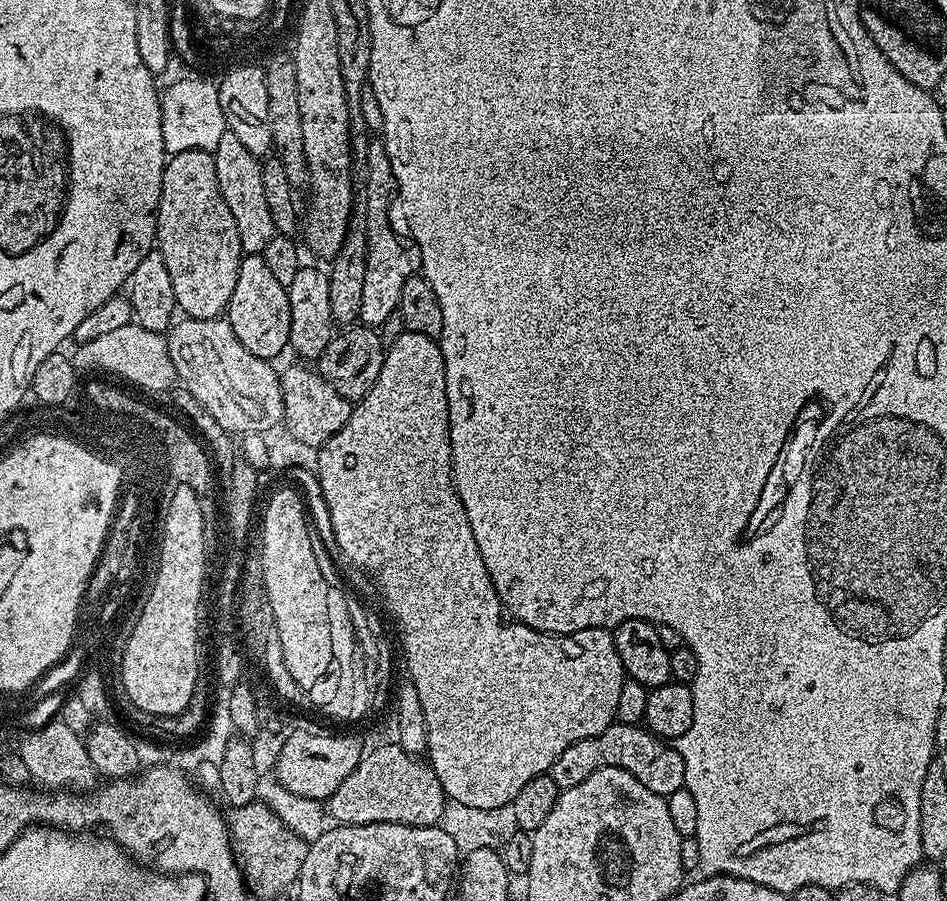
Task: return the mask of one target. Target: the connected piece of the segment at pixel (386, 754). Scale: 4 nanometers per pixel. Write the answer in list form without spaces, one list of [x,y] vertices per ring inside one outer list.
[[[395,742],[377,743],[376,749],[365,751],[360,764],[354,766],[354,774],[334,790],[326,805],[336,824],[405,824],[406,826],[439,825],[444,816],[446,797],[442,782],[434,770],[420,756],[411,756]]]

